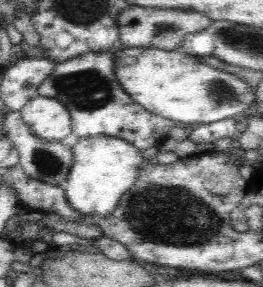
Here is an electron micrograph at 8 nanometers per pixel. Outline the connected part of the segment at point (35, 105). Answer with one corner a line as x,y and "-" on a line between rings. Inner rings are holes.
36,96
19,110
21,122
31,136
43,142
58,142
71,133
72,123
68,111
53,98

